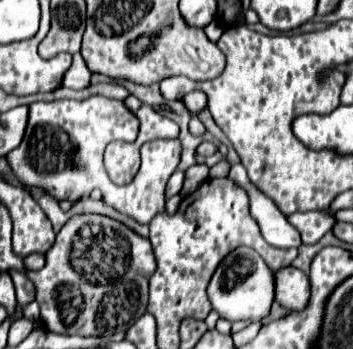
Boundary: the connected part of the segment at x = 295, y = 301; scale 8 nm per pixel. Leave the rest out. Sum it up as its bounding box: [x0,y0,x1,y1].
[275,268,309,312]

